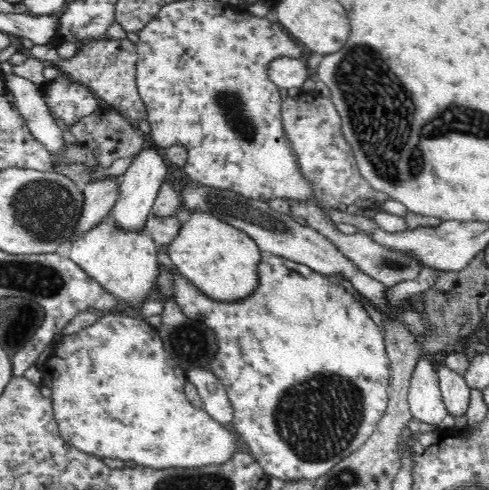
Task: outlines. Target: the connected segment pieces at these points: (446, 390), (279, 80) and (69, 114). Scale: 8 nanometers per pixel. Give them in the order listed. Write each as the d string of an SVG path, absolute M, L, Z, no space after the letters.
M437 362L442 402L446 405L446 413L452 416L462 416L469 410L471 389L468 387L463 375L451 370L448 365Z
M280 56L274 58L267 67L266 72L270 75L270 80L279 88L302 88L306 82L310 70L304 63L304 59Z
M61 78L50 81L48 85L48 95L44 97L49 112L52 112L58 120L62 120L66 126L74 124L76 120L90 116L99 110L98 99L86 85L78 81Z

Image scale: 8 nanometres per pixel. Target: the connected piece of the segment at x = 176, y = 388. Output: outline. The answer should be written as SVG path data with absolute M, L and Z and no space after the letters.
M103 313L90 328L66 336L45 361L48 370L44 370L44 384L48 384L52 391L51 412L58 425L58 434L81 452L98 459L132 461L138 466L160 469L224 463L240 451L236 434L214 420L203 408L196 408L186 397L187 372L166 353L155 320Z

